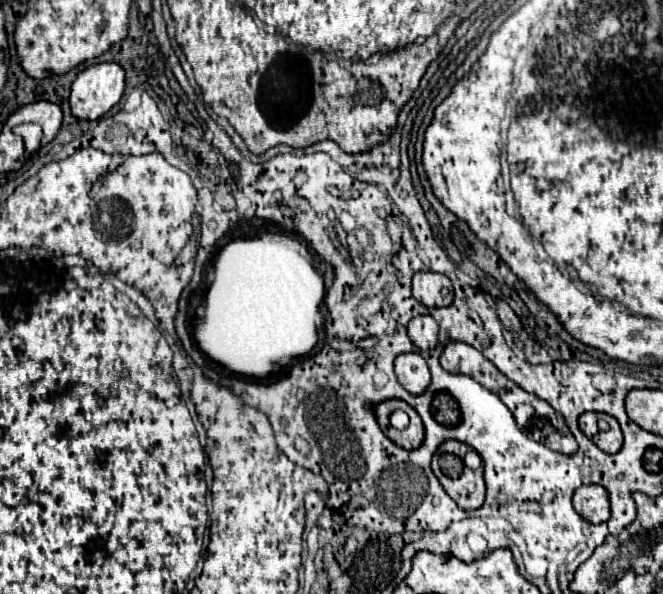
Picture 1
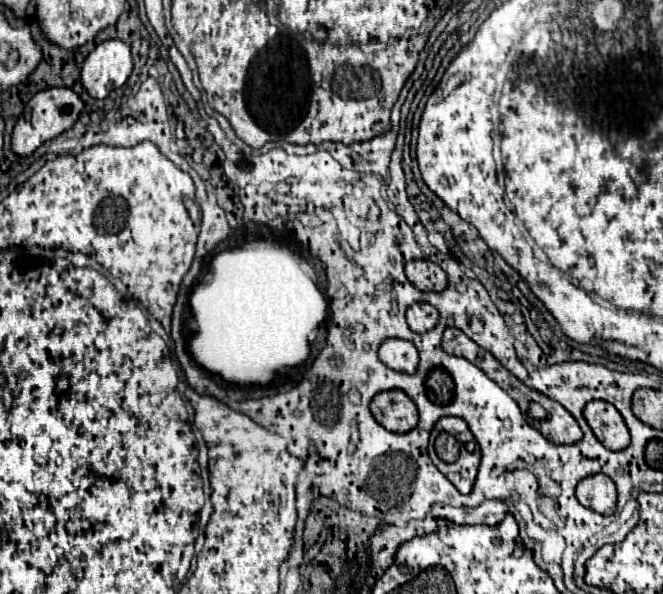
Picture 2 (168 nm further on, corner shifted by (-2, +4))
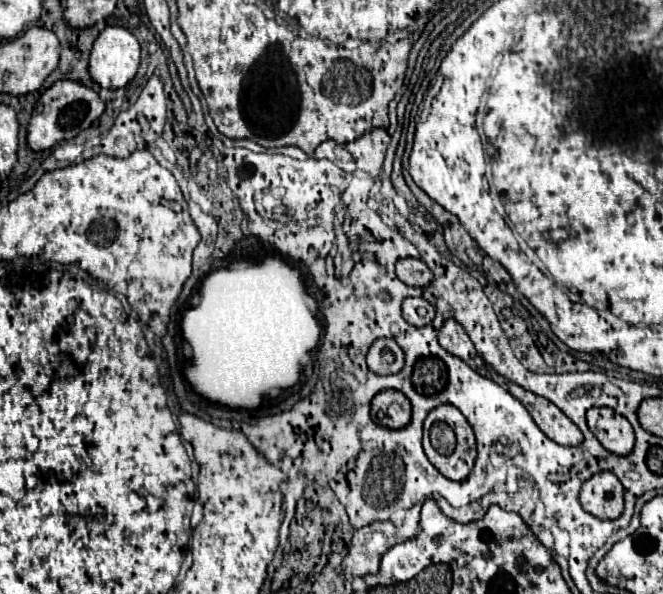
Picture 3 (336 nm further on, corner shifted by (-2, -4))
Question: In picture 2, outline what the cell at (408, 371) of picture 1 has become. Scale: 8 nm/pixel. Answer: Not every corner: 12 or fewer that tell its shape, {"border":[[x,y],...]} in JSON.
{"border":[[386,340],[378,356],[404,374],[418,370],[418,350],[408,340]]}

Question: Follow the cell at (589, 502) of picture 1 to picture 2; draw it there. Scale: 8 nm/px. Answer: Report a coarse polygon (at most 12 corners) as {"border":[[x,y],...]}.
{"border":[[606,474],[584,478],[576,486],[582,506],[614,514],[616,486]]}

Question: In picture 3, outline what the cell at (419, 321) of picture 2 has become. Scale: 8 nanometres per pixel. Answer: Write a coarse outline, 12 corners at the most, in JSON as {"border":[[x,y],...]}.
{"border":[[404,298],[402,318],[412,326],[434,320],[424,298]]}

